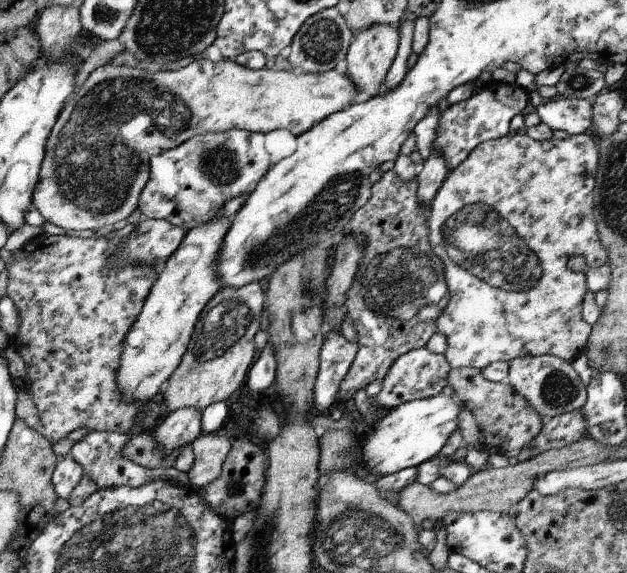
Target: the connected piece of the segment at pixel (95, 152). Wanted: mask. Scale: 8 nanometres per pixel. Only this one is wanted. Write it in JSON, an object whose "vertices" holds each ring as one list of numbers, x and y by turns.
{"vertices":[[206,57,196,60,190,67,180,70,182,72,182,84,178,86,178,92,172,94,168,90,164,90,162,86,158,86,152,76,154,75,148,70,141,68,132,68,132,66,114,66,108,64,96,68,82,87,72,96,70,102,66,104,61,115,58,116,57,123,54,124,52,134,49,136,48,146,45,156,45,161,41,166,40,182,37,184,37,189,33,193,33,209,36,209,42,214,42,217,49,223,56,225,62,229,68,230,95,230,112,229,113,225,120,220,127,220,140,206,141,193,145,190,146,184,149,182,149,160,151,158,151,150,154,148,172,149,186,143,188,140,196,138,196,136,206,135,210,132,228,132,232,128,238,128,249,132,266,135,269,132,279,129,286,129,293,133,296,137,304,135,311,127,321,123,330,114,339,112,344,108,354,104,356,96,360,95,354,80,350,80,350,76,340,73,334,69,324,73,306,73,303,71,291,70,274,71,266,68,254,70,245,68,237,64,236,60,223,59,220,62,211,62]]}

